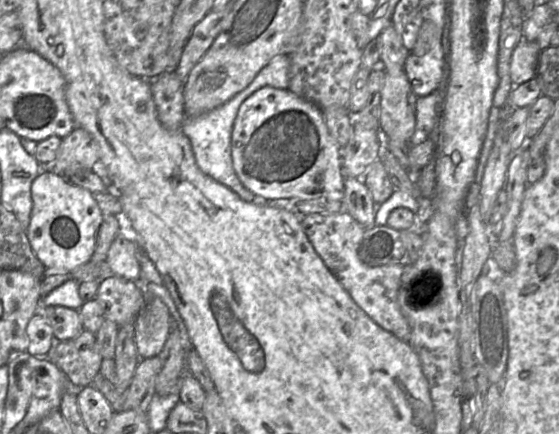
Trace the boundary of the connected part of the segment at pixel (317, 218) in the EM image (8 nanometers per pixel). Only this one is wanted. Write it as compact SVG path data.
M345 210L334 214L312 213L301 217L301 225L314 250L354 302L380 327L409 342L411 328L401 312L398 291L405 262L368 266L359 257L365 228Z

